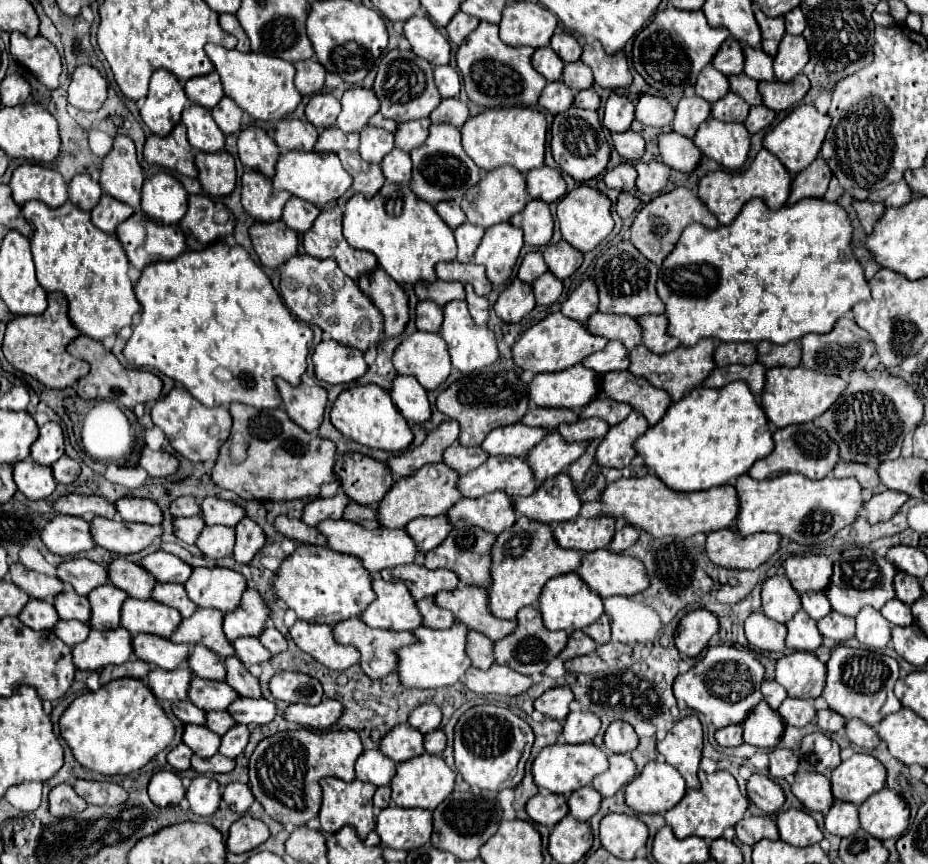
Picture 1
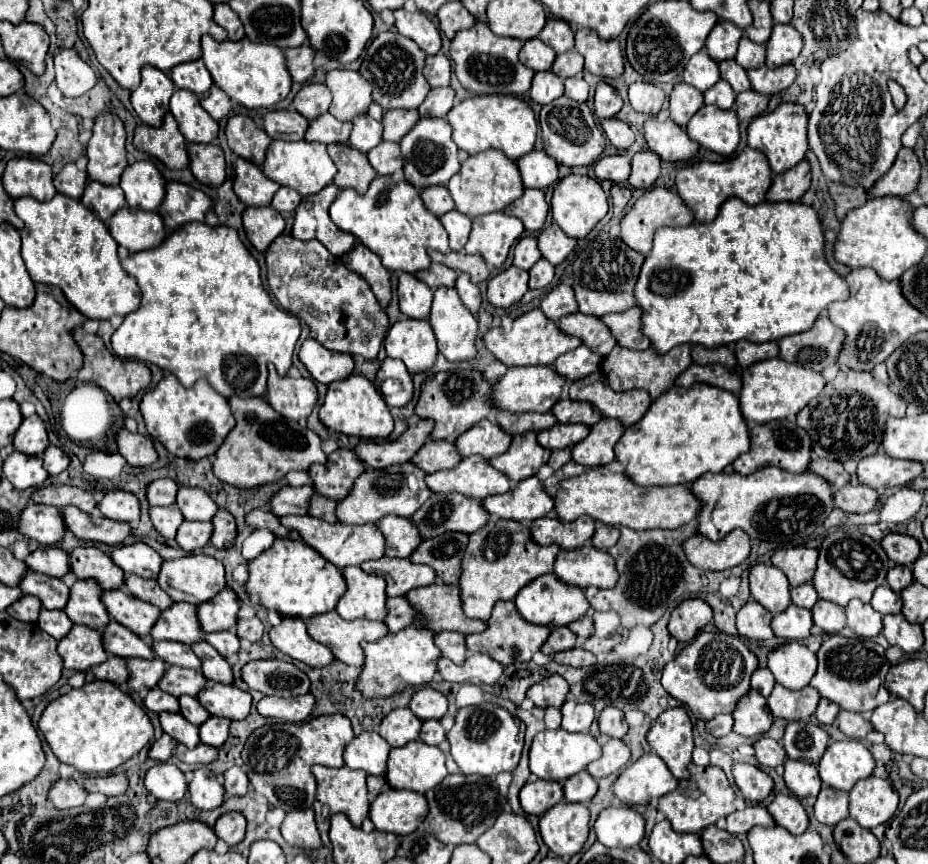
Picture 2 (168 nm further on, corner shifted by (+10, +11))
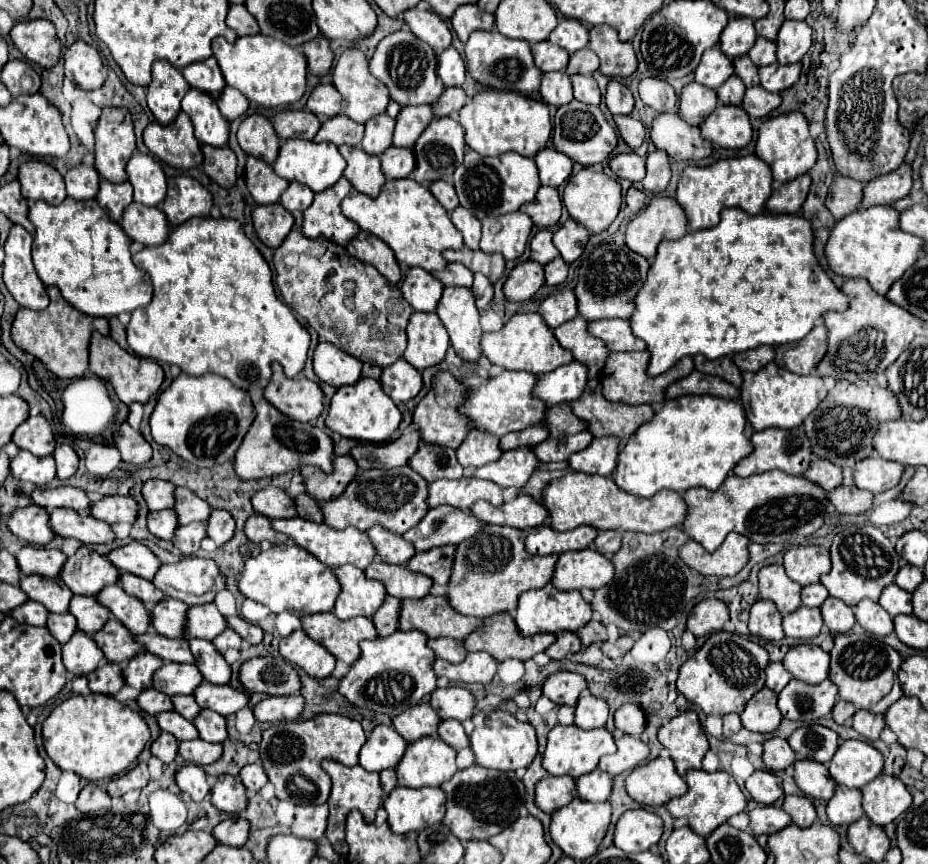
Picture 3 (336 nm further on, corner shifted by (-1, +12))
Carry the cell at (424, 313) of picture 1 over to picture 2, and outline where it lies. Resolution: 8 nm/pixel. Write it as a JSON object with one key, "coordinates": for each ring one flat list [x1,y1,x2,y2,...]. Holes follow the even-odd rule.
{"coordinates":[[401,274,399,278,399,308,407,318,429,318,433,290,417,280,413,274]]}

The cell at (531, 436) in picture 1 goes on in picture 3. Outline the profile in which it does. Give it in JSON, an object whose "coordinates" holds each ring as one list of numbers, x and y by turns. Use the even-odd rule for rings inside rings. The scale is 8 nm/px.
{"coordinates":[[472,429,462,441,462,445,456,449,458,463,466,469,466,467,482,467,486,463,500,459,502,451,498,447,498,441,500,439,496,435]]}

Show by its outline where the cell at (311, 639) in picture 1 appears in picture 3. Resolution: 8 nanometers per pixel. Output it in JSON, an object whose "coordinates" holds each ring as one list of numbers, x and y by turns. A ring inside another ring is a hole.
{"coordinates":[[302,629,280,641,280,655,314,679,330,677,336,665,336,659,320,643,308,639]]}

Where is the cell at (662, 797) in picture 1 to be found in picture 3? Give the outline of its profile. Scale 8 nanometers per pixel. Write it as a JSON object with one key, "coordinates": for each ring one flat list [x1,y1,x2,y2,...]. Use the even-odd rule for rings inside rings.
{"coordinates":[[656,757,636,767,626,777,628,795,640,805,664,805,672,797,686,793,684,779,676,773,670,757]]}

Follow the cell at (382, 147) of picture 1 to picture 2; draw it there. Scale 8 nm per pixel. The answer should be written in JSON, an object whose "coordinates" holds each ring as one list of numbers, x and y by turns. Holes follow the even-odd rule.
{"coordinates":[[365,114,357,116,357,118,353,118,353,132,351,132,349,144,353,148,357,148,359,152,367,154,371,148,375,148,381,142,381,132,383,132,381,122,373,120]]}

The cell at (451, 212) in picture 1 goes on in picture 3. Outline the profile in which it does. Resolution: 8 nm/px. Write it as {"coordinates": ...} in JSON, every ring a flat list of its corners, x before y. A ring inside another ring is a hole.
{"coordinates":[[444,179,432,181,432,183,430,183,430,191,432,191,432,195,440,201,440,205,442,205,448,213,452,213,452,211,458,207,458,197,456,197,456,191,454,191,454,185,452,185,452,183,448,183,448,181,444,181]]}

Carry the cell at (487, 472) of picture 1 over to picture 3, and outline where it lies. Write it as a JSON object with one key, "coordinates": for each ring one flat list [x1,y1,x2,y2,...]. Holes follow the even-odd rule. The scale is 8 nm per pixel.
{"coordinates":[[462,477,458,481,440,479,428,485,428,509,438,505,450,505,456,509,468,509,474,501,484,499,494,507,502,505,502,487,490,481]]}

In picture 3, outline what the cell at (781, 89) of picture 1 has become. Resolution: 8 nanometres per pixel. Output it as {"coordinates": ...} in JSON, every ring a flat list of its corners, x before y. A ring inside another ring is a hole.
{"coordinates":[[794,63,794,65,766,65,766,67,758,67,758,75,760,75,760,85,768,91,774,91,774,93,780,93,788,87,792,87,798,77,800,77,800,69,802,65,800,63]]}

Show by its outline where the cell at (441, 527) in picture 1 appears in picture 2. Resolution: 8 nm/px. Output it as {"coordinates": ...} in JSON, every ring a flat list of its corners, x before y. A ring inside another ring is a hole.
{"coordinates":[[385,516,379,520,377,526,387,542,385,554,391,558,409,558,421,542,421,534,417,534,417,528,413,528,411,518]]}

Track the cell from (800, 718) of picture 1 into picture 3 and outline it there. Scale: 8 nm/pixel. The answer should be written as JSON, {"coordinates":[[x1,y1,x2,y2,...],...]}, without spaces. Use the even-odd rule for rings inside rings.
{"coordinates":[[792,679,780,693,778,709,786,719,810,723,828,715,836,703,836,697,838,687,830,679,816,685]]}

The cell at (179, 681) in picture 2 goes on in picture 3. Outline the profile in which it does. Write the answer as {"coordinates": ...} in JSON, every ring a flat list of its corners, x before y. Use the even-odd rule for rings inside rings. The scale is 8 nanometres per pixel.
{"coordinates":[[164,663,156,673,152,687,166,695,188,695,202,683,200,671,194,665]]}

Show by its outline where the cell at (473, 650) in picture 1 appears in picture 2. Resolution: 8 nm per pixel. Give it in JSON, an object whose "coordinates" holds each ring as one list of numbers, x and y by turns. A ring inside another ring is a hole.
{"coordinates":[[443,630,435,636,435,644,441,648,443,656,451,658,455,664,463,664,467,658,467,648,465,648,465,634,463,632,449,632]]}

